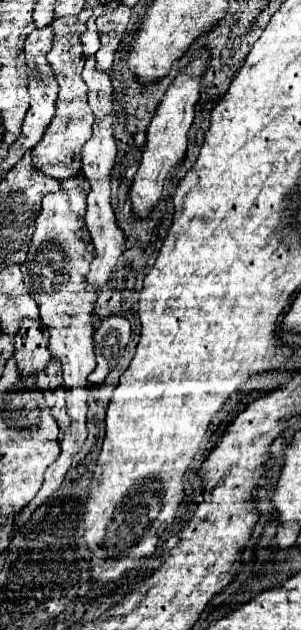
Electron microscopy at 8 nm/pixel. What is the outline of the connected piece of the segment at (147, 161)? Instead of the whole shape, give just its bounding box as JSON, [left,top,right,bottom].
[129,48,209,218]

